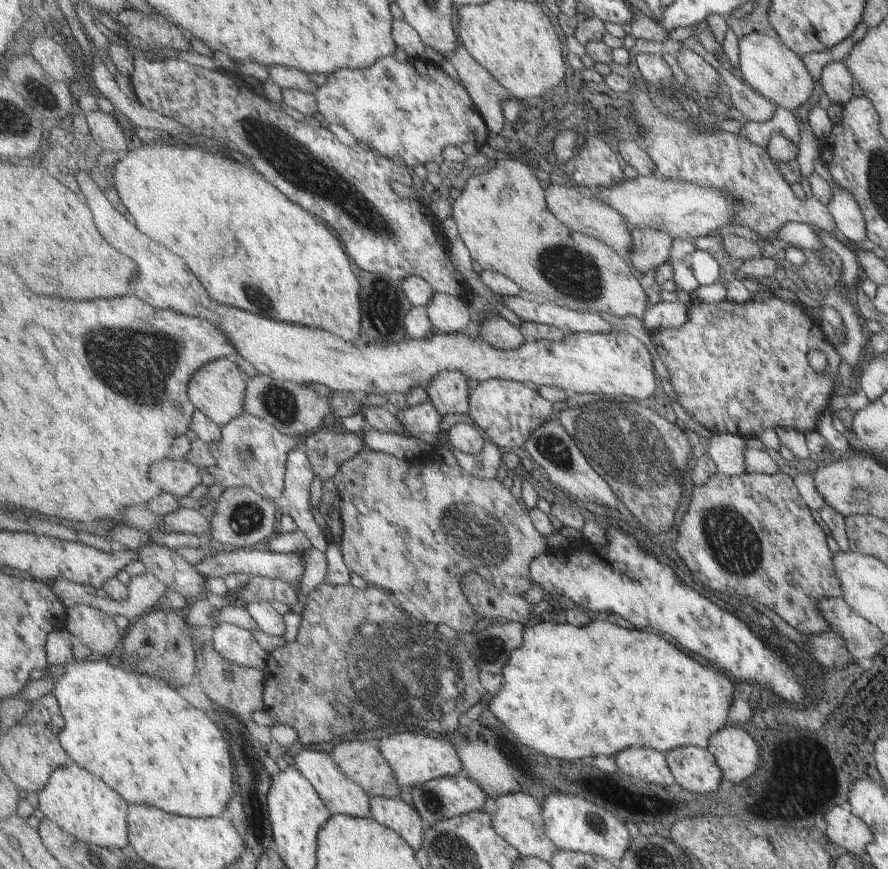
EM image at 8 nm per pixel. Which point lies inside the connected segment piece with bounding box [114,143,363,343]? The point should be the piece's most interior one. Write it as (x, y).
(253, 248)

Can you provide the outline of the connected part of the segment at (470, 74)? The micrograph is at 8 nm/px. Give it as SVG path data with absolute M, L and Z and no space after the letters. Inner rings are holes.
M461 38L453 53L447 58L468 89L477 108L483 114L490 133L499 134L505 126L501 104L511 98L508 90L465 48Z

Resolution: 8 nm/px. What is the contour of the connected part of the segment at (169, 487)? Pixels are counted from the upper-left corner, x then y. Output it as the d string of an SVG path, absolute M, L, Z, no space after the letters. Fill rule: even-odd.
M167 458L162 464L157 464L152 477L161 485L163 491L178 498L188 495L201 482L201 474L197 468L185 458L176 460Z

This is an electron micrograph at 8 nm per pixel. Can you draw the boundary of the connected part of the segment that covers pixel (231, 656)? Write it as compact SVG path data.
M221 623L213 632L213 644L224 658L249 668L272 666L269 653L254 640L253 632L233 624Z

